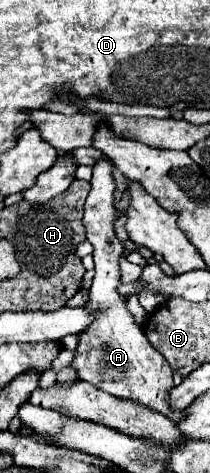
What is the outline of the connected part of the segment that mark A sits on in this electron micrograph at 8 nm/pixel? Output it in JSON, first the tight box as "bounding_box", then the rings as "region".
{"bounding_box":[71,157,183,421],"region":[[[109,157],[97,159],[93,165],[93,179],[91,179],[91,191],[85,203],[85,215],[83,215],[83,225],[87,229],[87,239],[95,247],[93,259],[95,259],[95,277],[93,285],[89,289],[89,301],[85,309],[93,313],[93,323],[77,333],[77,347],[75,347],[75,357],[71,363],[71,369],[77,373],[81,381],[89,381],[97,389],[117,395],[117,397],[127,397],[127,399],[137,399],[155,411],[167,415],[169,419],[177,421],[183,417],[181,411],[171,411],[167,405],[167,391],[173,387],[173,377],[171,377],[171,365],[159,353],[149,339],[145,337],[143,329],[135,321],[135,317],[127,309],[127,299],[119,293],[121,285],[121,267],[119,259],[125,253],[123,243],[115,235],[115,221],[121,215],[115,207],[115,177],[113,177],[113,161]]]}

